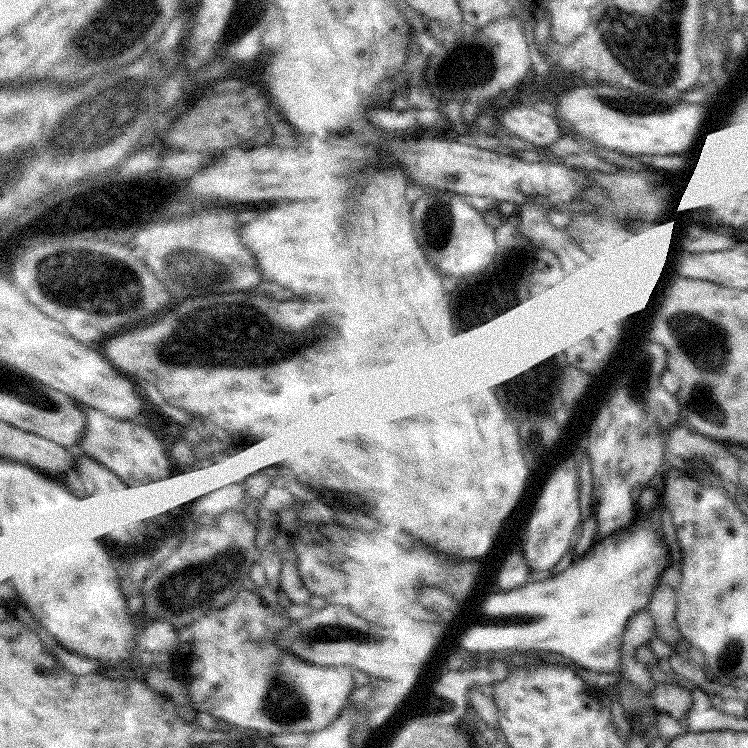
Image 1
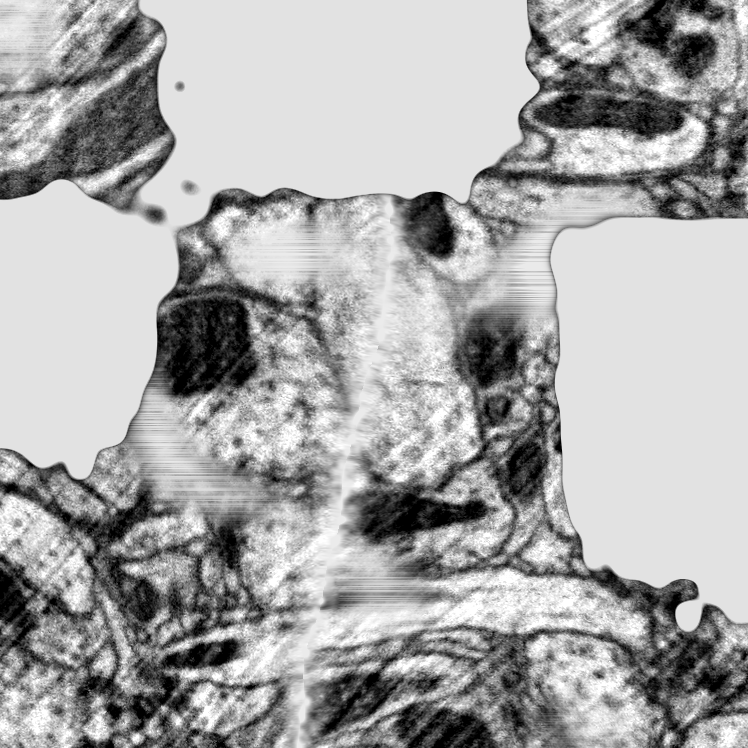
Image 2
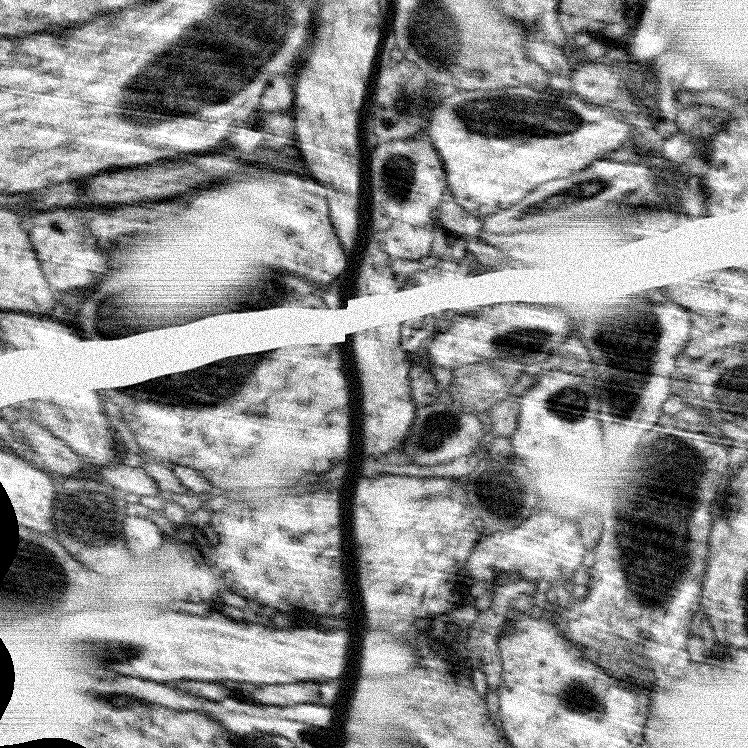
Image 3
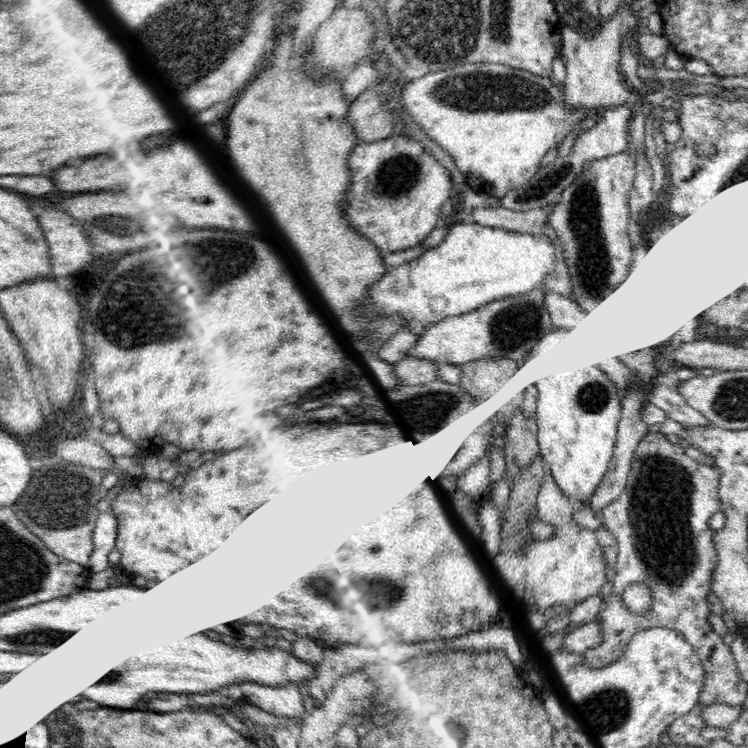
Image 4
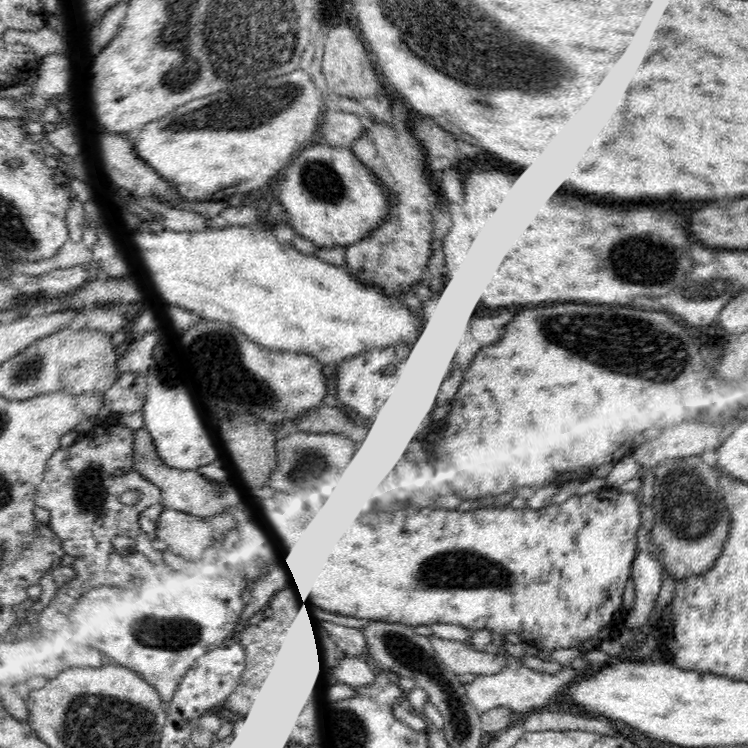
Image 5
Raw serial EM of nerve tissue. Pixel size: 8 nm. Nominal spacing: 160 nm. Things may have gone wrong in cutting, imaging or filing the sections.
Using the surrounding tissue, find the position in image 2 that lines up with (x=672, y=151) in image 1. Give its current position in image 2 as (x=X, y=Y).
(x=700, y=160)

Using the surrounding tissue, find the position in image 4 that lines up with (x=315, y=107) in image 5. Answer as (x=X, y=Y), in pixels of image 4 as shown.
(x=379, y=110)

